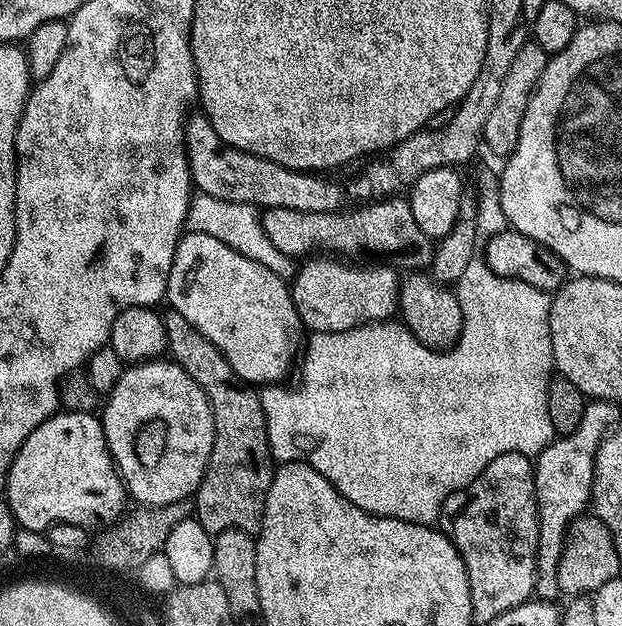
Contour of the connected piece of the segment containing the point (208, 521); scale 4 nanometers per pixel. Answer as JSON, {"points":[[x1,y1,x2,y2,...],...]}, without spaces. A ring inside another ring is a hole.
{"points":[[171,308,165,311,162,317,164,327,168,329,167,353,171,361,177,362,202,388,214,416,214,444,206,472,194,495,194,517,211,536,230,528,255,535,264,519,266,496,274,473,260,395,236,375,224,353,206,340,206,336,202,336,202,332,182,316,182,312]]}

